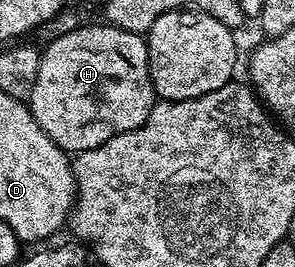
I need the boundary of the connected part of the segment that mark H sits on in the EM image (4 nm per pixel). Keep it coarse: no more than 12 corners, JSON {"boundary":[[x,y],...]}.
{"boundary":[[83,24],[45,45],[30,109],[65,152],[138,128],[148,43]]}

